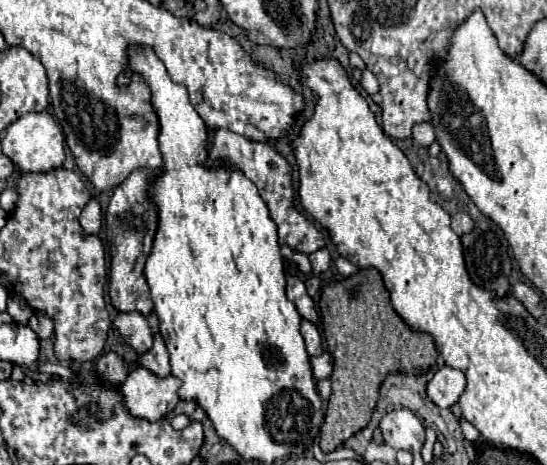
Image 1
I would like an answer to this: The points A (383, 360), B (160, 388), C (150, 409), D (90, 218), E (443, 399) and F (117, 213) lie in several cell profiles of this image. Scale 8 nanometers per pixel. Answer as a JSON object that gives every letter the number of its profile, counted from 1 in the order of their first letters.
{"A":1,"B":2,"C":2,"D":3,"E":4,"F":5}

